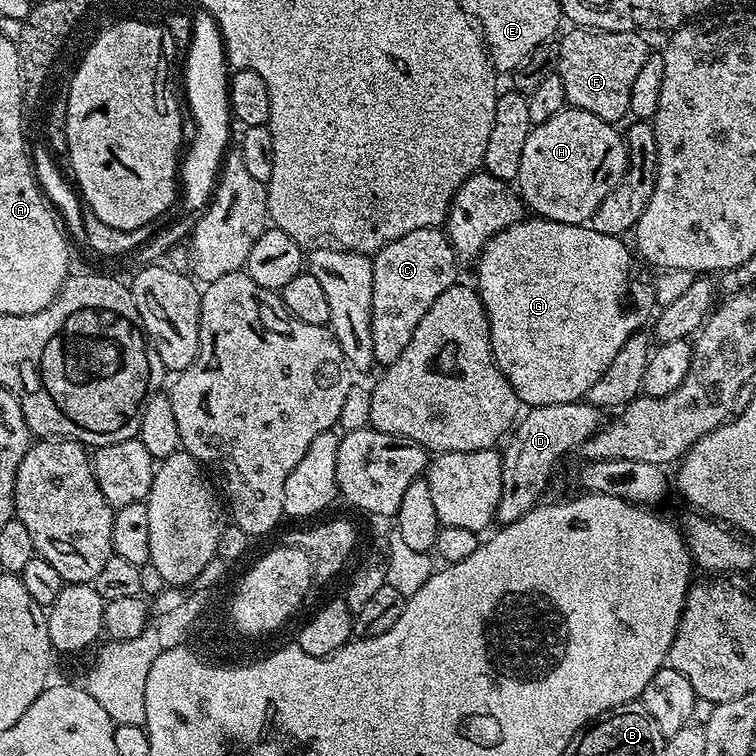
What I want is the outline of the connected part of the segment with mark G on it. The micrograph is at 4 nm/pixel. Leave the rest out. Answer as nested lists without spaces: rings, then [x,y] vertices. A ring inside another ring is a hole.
[[[525,218],[498,233],[481,252],[475,265],[474,287],[488,315],[496,365],[518,394],[521,405],[537,408],[558,402],[583,401],[590,386],[594,386],[606,366],[614,362],[614,354],[645,327],[644,323],[653,319],[657,307],[653,281],[650,276],[648,280],[640,269],[641,261],[624,242],[618,236],[598,234],[598,230],[588,224]]]

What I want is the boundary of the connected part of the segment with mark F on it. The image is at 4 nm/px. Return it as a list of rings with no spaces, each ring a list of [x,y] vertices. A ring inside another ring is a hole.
[[[579,26],[569,29],[558,40],[558,74],[562,78],[562,90],[566,90],[568,104],[578,110],[598,114],[598,118],[607,124],[620,122],[623,116],[629,115],[630,90],[634,86],[634,78],[638,78],[643,63],[650,55],[650,48],[644,41],[647,39],[637,31],[597,32],[595,28]]]

